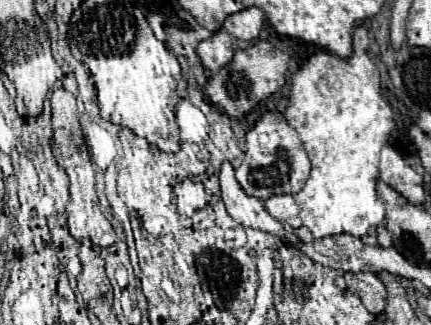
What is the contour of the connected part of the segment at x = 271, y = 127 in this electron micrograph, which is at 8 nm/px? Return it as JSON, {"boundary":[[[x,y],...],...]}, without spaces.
{"boundary":[[[278,111],[264,113],[262,119],[246,133],[246,153],[242,165],[236,169],[236,179],[240,187],[258,199],[268,199],[270,195],[298,193],[310,175],[310,159],[302,147],[298,133],[286,123],[284,115]]]}

